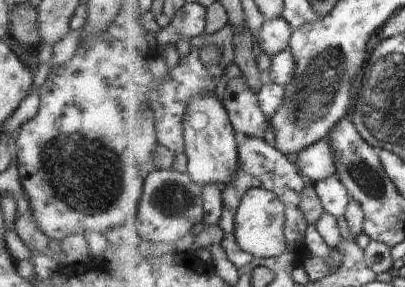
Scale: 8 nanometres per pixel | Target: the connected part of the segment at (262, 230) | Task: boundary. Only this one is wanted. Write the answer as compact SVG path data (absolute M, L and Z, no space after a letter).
M263 188L251 189L239 207L236 220L239 243L255 257L281 257L289 249L289 241L285 233L287 206L276 193Z

